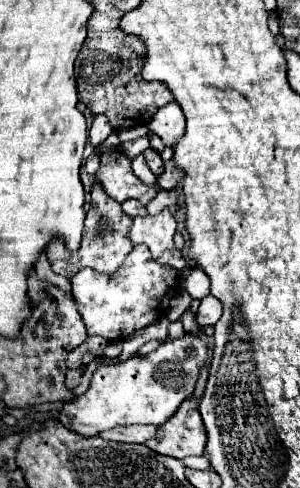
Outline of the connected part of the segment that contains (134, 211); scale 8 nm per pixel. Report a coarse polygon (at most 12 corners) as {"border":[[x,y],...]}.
{"border":[[127,200],[121,208],[131,218],[147,216],[147,208],[137,200]]}

